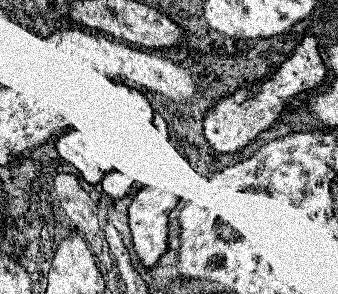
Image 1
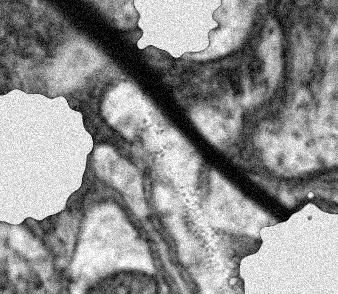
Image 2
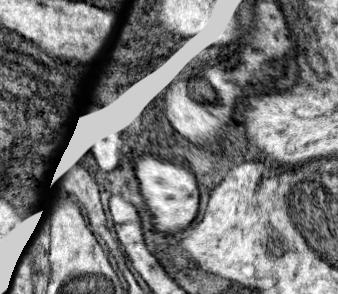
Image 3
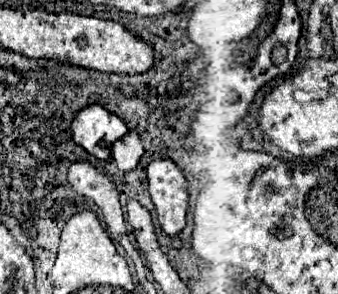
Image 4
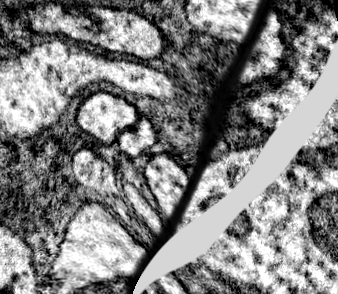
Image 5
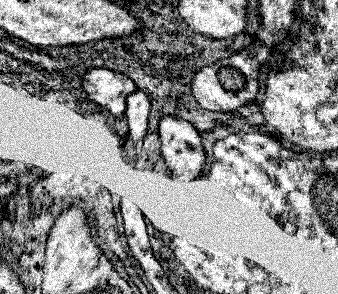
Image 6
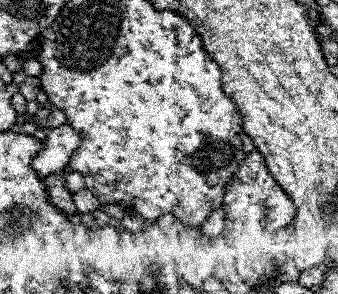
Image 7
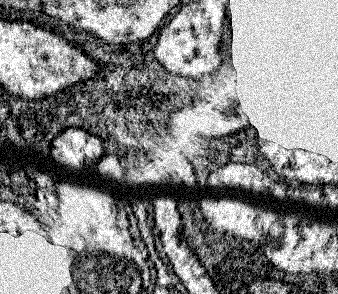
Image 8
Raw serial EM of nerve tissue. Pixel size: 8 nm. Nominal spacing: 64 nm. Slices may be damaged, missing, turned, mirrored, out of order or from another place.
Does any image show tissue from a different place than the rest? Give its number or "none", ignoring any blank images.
7

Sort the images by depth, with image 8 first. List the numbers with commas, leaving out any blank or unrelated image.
8, 6, 3, 4, 2, 5, 1

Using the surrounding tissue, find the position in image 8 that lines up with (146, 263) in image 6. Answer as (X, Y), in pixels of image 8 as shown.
(166, 228)

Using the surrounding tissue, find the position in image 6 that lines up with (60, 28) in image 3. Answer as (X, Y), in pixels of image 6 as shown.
(44, 18)

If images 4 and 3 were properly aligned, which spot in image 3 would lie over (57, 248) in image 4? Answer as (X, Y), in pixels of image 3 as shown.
(48, 244)

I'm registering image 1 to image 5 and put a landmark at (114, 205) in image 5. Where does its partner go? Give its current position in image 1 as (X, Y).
(92, 241)

